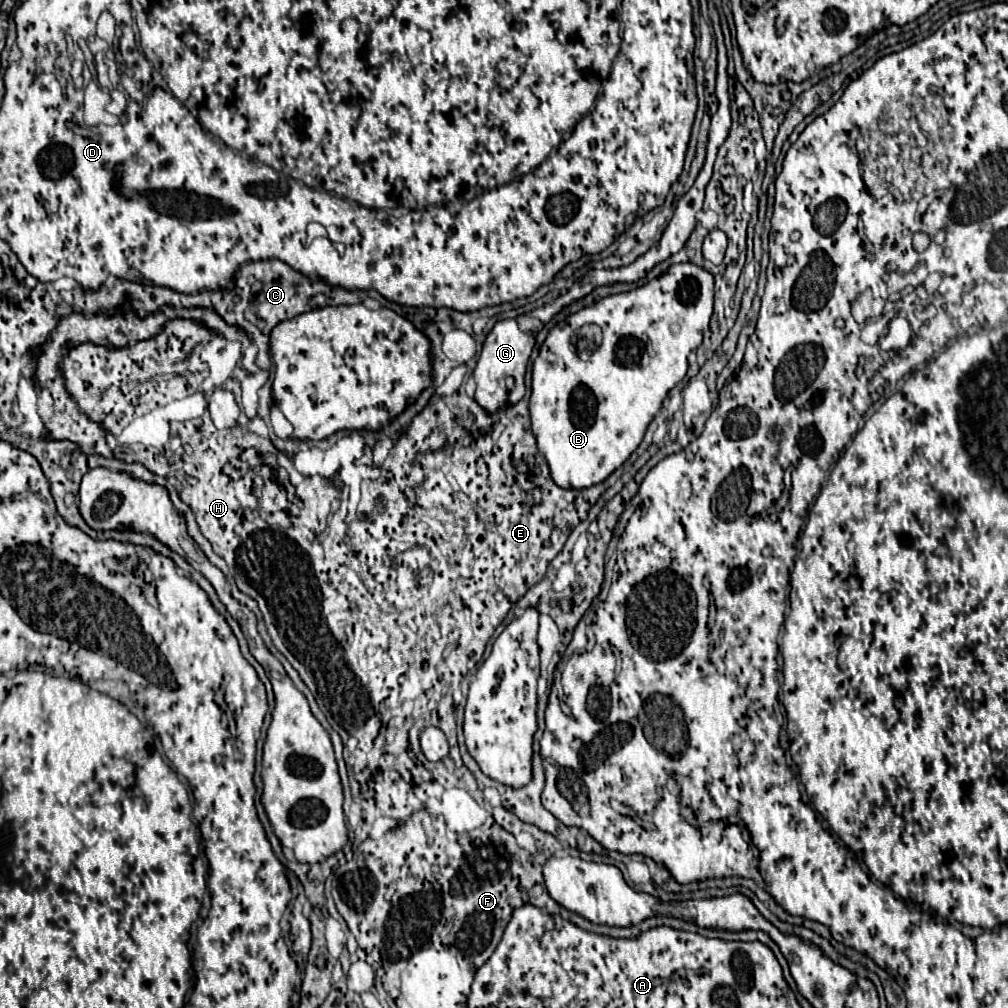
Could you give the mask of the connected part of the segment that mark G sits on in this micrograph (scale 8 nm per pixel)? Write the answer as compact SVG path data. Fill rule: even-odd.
M514 318L500 320L494 324L494 328L488 332L484 340L484 346L474 370L474 380L476 380L474 398L482 408L486 408L488 412L496 412L498 408L506 404L514 404L524 396L524 374L526 374L532 348L534 348L534 336L528 332L522 332Z

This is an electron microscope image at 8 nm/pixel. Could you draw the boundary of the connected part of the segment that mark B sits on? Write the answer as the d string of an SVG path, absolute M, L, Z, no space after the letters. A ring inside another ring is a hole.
M672 264L662 276L648 284L606 296L592 306L570 314L566 322L554 326L546 336L538 362L532 368L530 418L538 450L544 454L552 480L562 488L590 488L606 480L638 448L644 432L660 410L668 392L686 376L690 350L702 344L702 332L708 328L714 304L714 276L692 264ZM584 324L602 328L602 344L588 360L582 360L572 348L572 334Z

